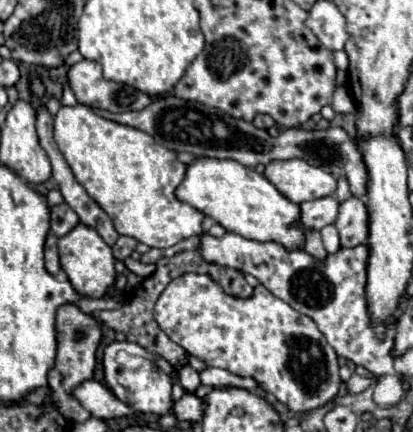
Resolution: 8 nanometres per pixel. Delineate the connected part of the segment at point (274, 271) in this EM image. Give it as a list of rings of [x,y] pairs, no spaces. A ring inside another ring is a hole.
[[[226,232],[222,238],[204,234],[200,254],[208,262],[252,274],[276,298],[284,300],[300,314],[310,316],[338,356],[344,356],[354,364],[368,368],[376,376],[396,374],[394,358],[388,354],[388,350],[392,348],[392,338],[386,334],[386,326],[372,324],[368,314],[366,268],[370,248],[366,244],[340,248],[336,254],[328,254],[324,260],[316,260],[312,254],[300,248],[288,250],[278,242],[258,242]]]

